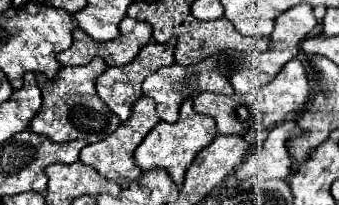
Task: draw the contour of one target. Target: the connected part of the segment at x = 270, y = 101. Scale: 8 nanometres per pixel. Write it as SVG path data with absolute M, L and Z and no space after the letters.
M298 59L288 61L282 71L264 87L246 93L246 95L216 95L216 93L200 93L194 99L194 111L212 115L216 119L216 129L218 135L238 135L238 137L250 137L262 131L268 131L270 127L282 123L290 113L300 111L300 107L308 101L310 97L310 83L304 65Z

